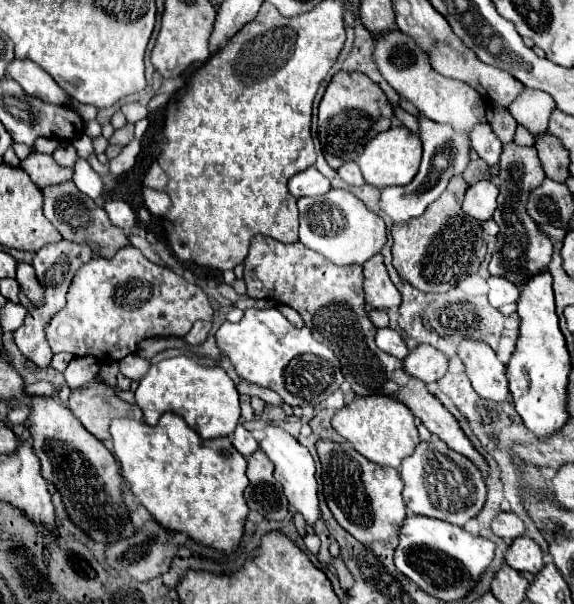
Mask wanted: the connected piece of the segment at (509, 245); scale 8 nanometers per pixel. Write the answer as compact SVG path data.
M516 142L504 144L498 168L500 168L498 172L500 194L498 194L498 208L494 212L494 220L500 226L500 232L496 236L496 250L490 260L490 276L504 276L520 288L532 274L546 270L552 258L550 238L540 232L538 224L526 212L526 202L530 192L542 184L546 174L540 166L534 146L518 146Z

